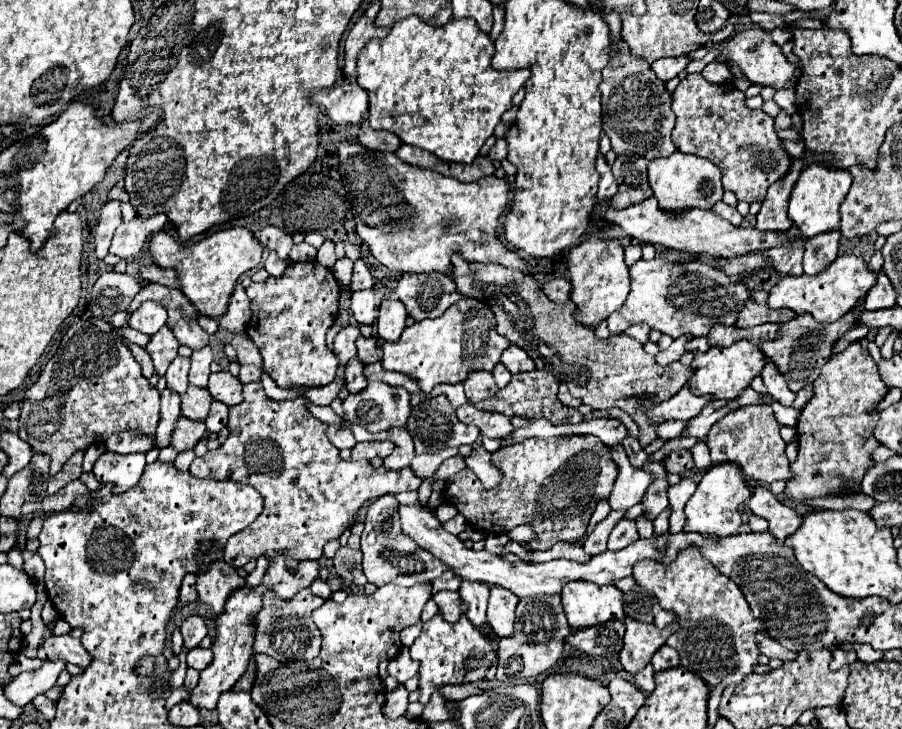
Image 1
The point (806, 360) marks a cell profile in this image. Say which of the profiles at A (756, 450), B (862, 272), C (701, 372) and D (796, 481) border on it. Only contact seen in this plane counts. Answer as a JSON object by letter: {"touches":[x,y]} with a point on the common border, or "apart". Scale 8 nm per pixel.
{"A":"apart","B":{"touches":[829,321]},"C":{"touches":[761,351]},"D":{"touches":[822,367]}}

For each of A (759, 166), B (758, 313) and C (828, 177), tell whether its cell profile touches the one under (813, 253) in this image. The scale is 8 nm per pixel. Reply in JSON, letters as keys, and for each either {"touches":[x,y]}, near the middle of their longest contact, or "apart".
{"A":"apart","B":"apart","C":{"touches":[821,233]}}

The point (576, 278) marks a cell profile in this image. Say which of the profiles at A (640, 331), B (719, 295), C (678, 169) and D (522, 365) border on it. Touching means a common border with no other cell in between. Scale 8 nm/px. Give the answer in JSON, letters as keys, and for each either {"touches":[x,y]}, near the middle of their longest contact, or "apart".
{"A":"apart","B":{"touches":[626,296]},"C":"apart","D":"apart"}

